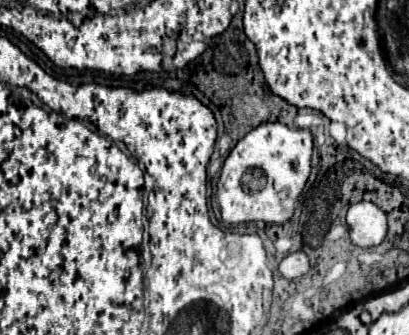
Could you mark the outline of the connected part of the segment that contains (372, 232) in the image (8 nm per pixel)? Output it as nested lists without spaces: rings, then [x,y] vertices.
[[[360,201],[354,203],[348,209],[348,229],[350,229],[350,239],[362,247],[376,247],[384,241],[386,237],[386,215],[380,207],[376,207],[370,201]]]

